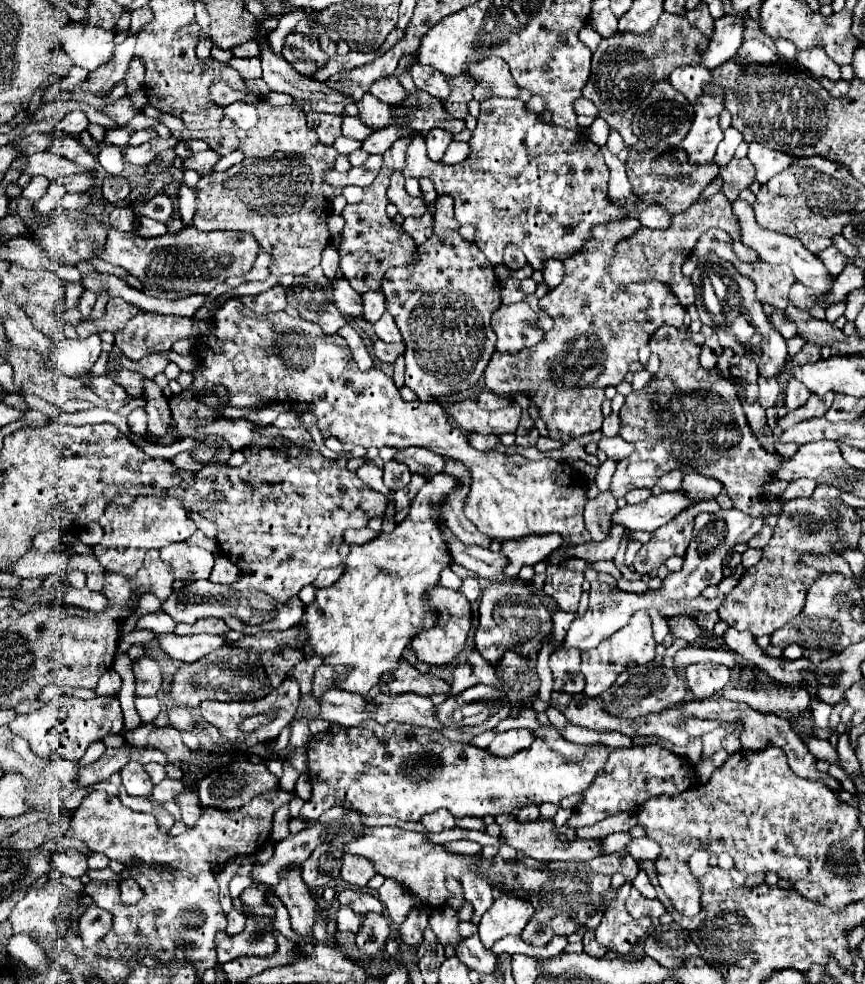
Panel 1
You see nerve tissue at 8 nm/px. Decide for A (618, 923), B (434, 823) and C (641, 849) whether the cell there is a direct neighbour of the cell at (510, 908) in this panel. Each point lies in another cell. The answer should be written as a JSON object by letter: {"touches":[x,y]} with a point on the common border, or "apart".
{"A":"apart","B":"apart","C":"apart"}

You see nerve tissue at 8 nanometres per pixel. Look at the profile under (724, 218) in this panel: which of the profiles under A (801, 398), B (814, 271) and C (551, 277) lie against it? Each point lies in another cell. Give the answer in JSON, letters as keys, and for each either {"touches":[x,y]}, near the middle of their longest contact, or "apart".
{"A":"apart","B":{"touches":[740,233]},"C":"apart"}

